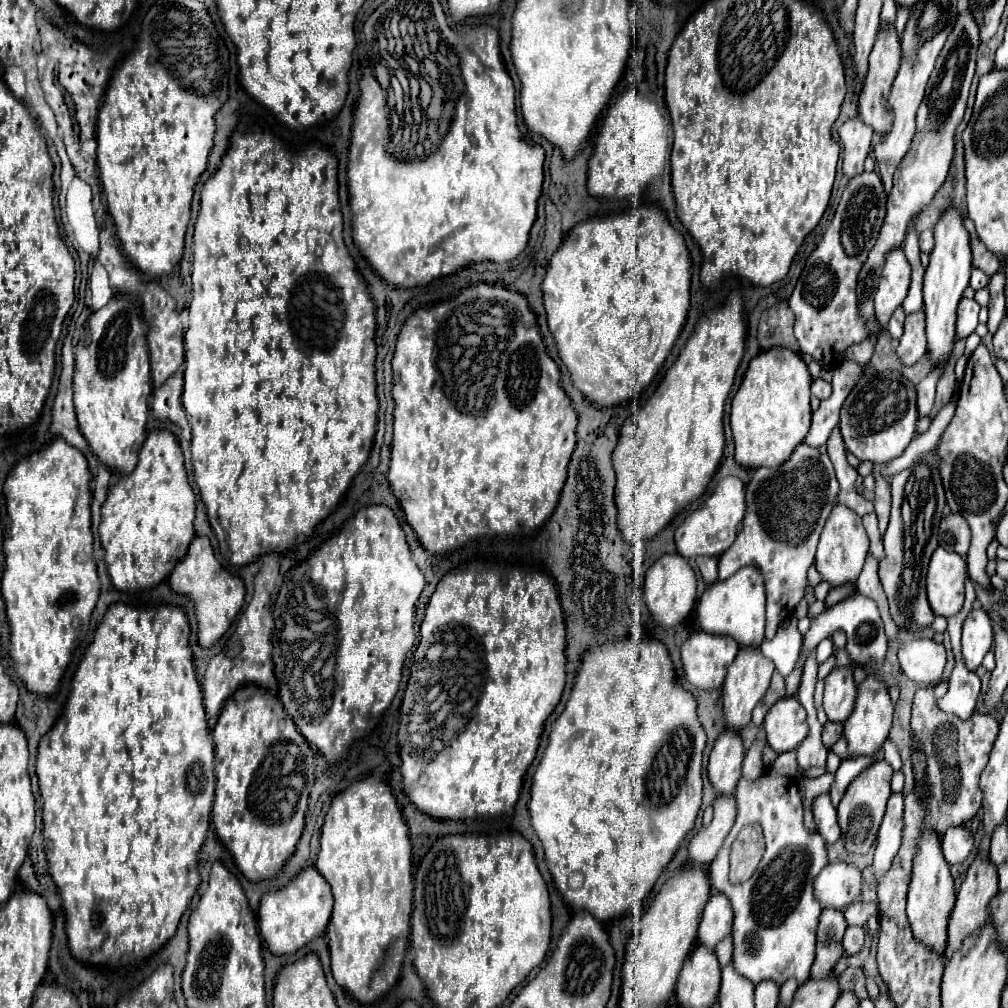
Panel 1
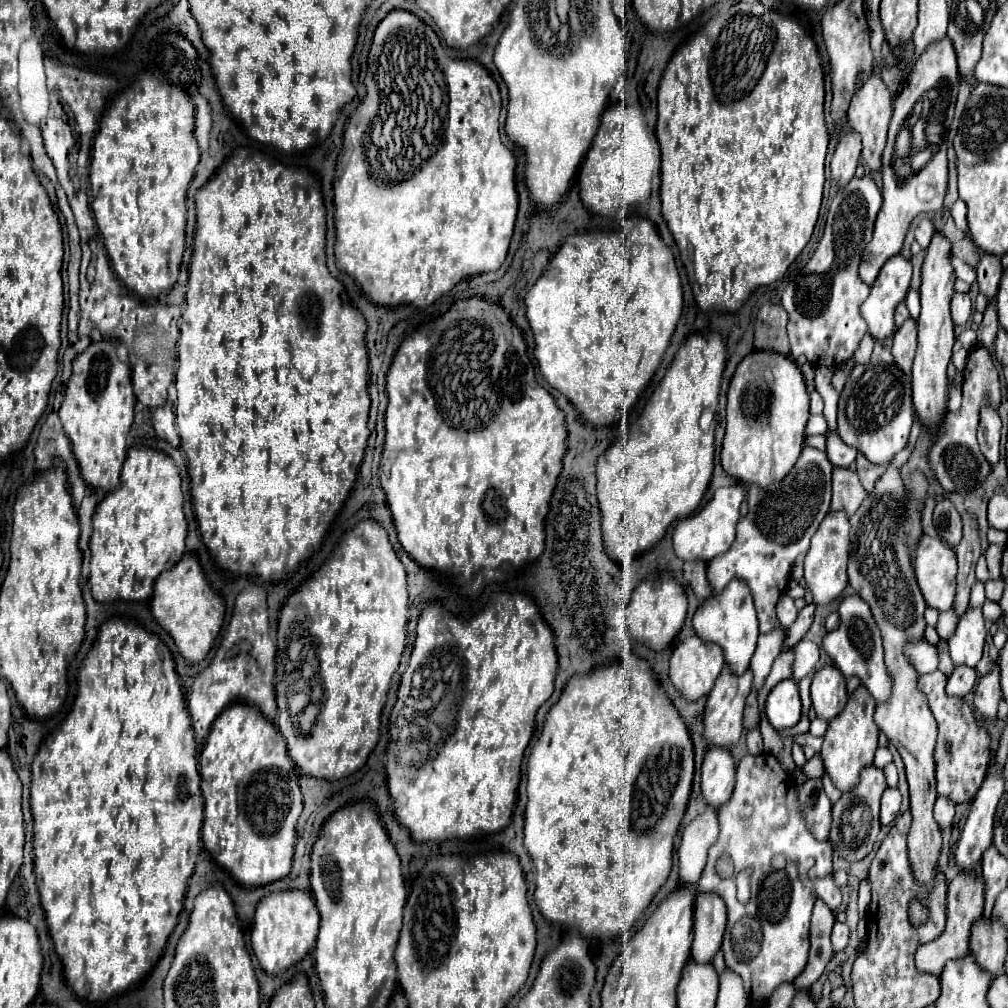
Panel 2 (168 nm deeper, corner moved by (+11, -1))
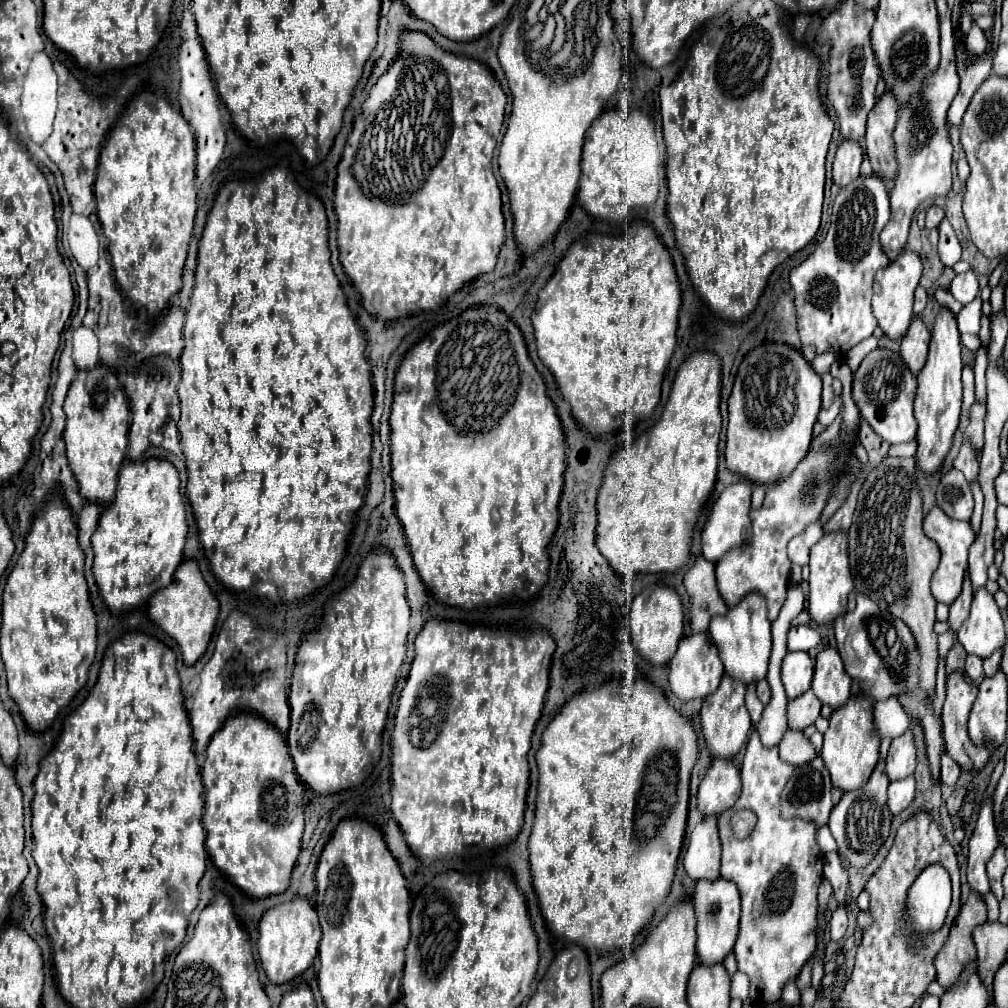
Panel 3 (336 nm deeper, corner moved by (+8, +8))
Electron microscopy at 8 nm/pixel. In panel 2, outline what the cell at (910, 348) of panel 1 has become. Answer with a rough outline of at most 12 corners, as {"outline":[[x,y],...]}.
{"outline":[[909,317],[895,331],[895,363],[911,373],[917,323]]}

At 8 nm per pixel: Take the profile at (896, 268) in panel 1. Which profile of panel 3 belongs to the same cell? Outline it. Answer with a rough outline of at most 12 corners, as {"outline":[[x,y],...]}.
{"outline":[[904,250],[876,274],[872,310],[892,340],[906,334],[920,256]]}

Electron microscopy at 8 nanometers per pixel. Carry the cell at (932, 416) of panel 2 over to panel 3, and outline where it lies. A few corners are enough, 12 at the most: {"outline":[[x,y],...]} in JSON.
{"outline":[[942,308],[918,374],[920,472],[944,466],[962,406],[960,332]]}

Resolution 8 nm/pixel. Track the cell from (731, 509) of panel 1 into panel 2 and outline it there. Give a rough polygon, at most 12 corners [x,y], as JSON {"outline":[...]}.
{"outline":[[717,489],[677,523],[675,555],[711,561],[735,539],[745,489]]}

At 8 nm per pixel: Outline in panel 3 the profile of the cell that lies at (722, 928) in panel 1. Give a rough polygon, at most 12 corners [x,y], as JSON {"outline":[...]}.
{"outline":[[726,878],[698,880],[698,960],[712,966],[734,948],[740,892]]}

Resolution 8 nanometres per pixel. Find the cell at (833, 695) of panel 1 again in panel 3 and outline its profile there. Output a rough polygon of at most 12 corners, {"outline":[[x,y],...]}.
{"outline":[[836,648],[816,656],[812,690],[830,708],[850,698]]}

